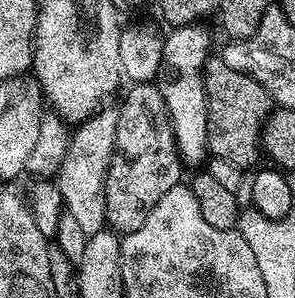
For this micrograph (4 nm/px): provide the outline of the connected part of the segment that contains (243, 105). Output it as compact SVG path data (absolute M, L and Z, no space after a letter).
M220 59L206 62L206 98L208 99L207 150L220 159L228 159L236 168L250 171L264 153L262 130L272 112L268 91L247 73L228 67Z

